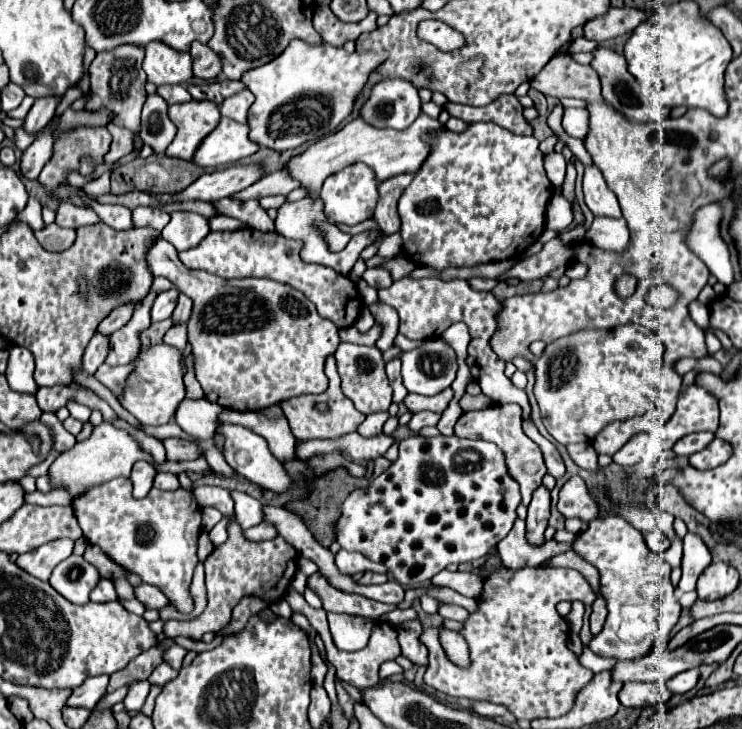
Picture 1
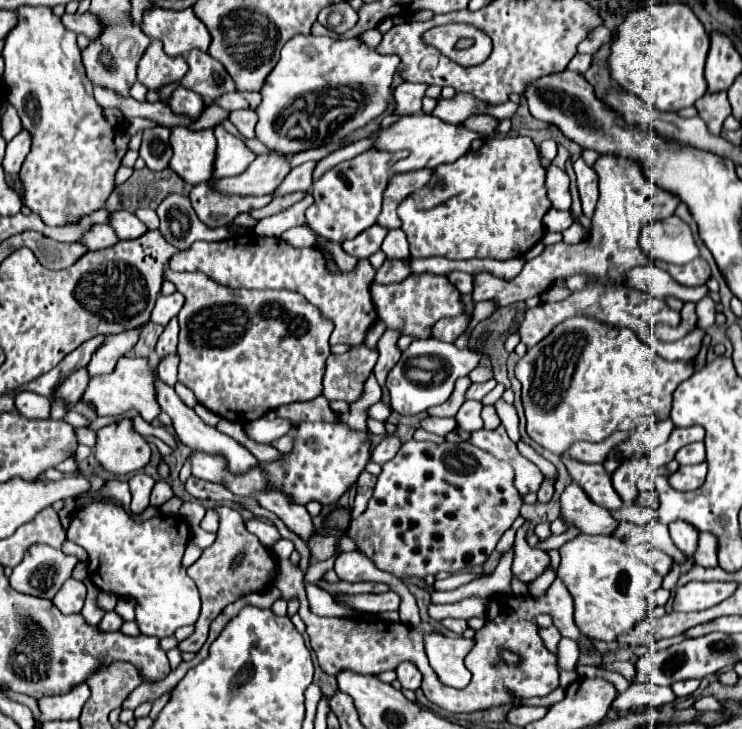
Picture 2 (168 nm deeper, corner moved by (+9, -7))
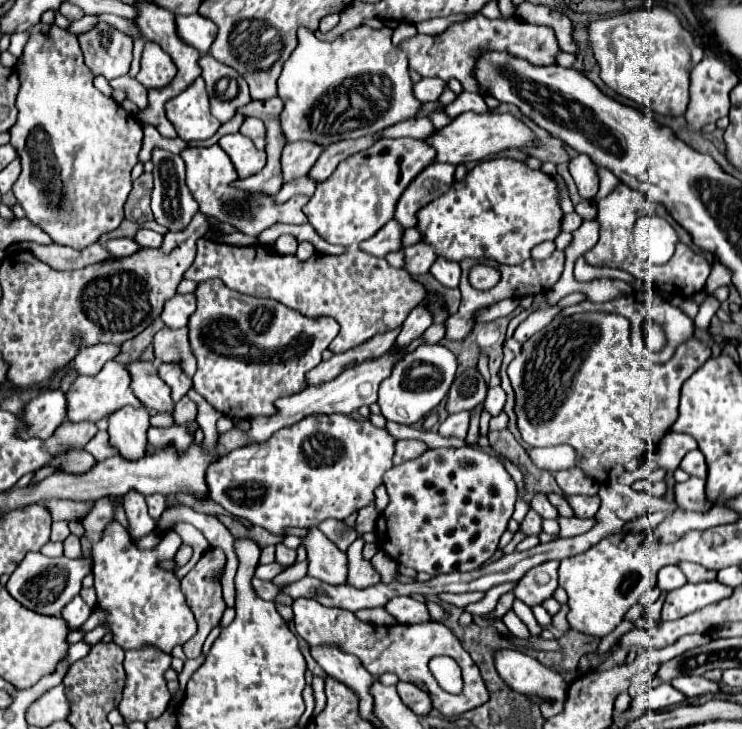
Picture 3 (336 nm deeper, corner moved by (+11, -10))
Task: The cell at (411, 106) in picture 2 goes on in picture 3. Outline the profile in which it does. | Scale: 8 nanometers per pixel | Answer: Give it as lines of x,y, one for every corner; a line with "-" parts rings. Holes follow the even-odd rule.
422,78
418,84
414,84
414,96
420,102
436,102
444,88
446,82
442,82
440,78

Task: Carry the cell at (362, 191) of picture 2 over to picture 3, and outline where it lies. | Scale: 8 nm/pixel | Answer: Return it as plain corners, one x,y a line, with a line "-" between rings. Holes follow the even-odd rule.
382,138
368,150
348,156
328,180
318,182
316,192
304,206
304,214
326,242
344,248
360,244
394,218
396,202
402,192
408,188
412,178
416,178
434,160
436,150
428,142
414,138

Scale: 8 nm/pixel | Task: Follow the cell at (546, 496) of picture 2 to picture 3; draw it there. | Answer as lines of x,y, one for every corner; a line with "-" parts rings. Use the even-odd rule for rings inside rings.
530,510
528,514
526,514
526,518
524,518
524,522
520,524
520,532
522,534
526,534
526,536
532,536
532,534
540,534
540,524
542,524
542,518
534,512
534,510

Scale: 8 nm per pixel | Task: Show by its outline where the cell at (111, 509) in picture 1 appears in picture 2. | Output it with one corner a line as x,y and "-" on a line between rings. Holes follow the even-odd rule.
102,499
78,507
72,513
68,539
86,549
88,573
96,587
138,601
136,621
144,635
166,637
174,635
178,627
196,623
200,595
180,563
190,539
190,527
182,517
158,515
146,521
134,521
120,505

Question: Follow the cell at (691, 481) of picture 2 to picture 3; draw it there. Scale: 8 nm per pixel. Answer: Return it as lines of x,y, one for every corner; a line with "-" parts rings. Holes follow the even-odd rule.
690,478
688,482
676,484
674,500
682,510
706,512
712,508
712,502
706,498
706,482
700,478

